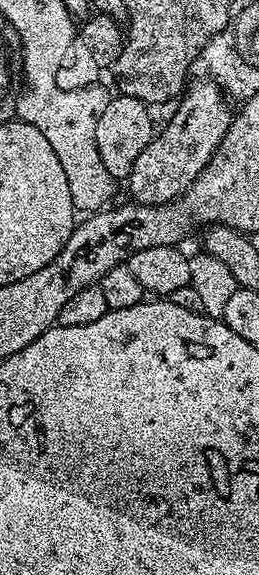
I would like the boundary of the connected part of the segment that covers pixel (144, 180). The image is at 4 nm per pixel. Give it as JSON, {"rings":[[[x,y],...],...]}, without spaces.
{"rings":[[[191,81],[185,87],[184,93],[177,99],[178,107],[175,108],[174,115],[167,120],[166,127],[163,130],[161,127],[155,133],[154,139],[146,145],[144,152],[140,152],[140,156],[136,156],[136,164],[132,164],[132,172],[128,179],[129,197],[140,203],[141,206],[162,206],[165,202],[173,202],[174,199],[179,198],[202,174],[202,169],[210,163],[210,157],[228,132],[232,114],[231,111],[226,111],[227,95],[217,82],[202,81],[206,82]]]}

